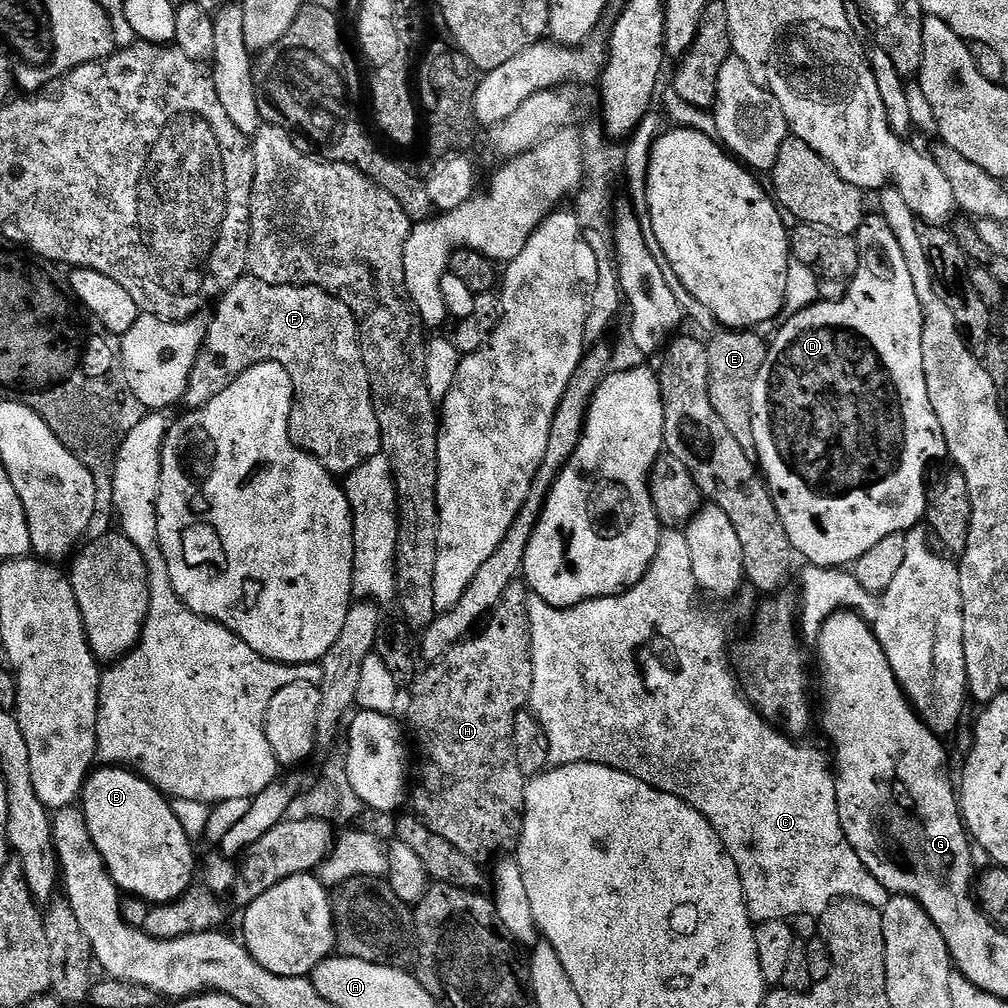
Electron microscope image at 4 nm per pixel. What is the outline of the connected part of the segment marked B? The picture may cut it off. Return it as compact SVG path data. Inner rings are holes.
M100 766L87 777L83 784L82 811L84 821L92 835L98 854L102 854L108 873L112 876L117 889L121 893L129 892L140 900L149 900L152 906L171 904L179 900L185 892L193 887L192 871L198 868L198 856L192 853L193 841L188 839L186 830L182 830L182 822L174 814L171 803L164 793L143 777L119 766Z

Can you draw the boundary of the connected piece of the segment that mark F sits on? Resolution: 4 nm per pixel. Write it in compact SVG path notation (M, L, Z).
M253 278L237 281L215 305L212 325L189 375L183 403L188 403L195 410L206 408L243 372L267 360L278 362L292 376L295 403L292 405L292 415L288 417L288 435L297 448L304 449L333 474L351 474L367 460L381 455L378 418L372 405L371 386L360 351L356 317L336 296L320 288L267 285Z

